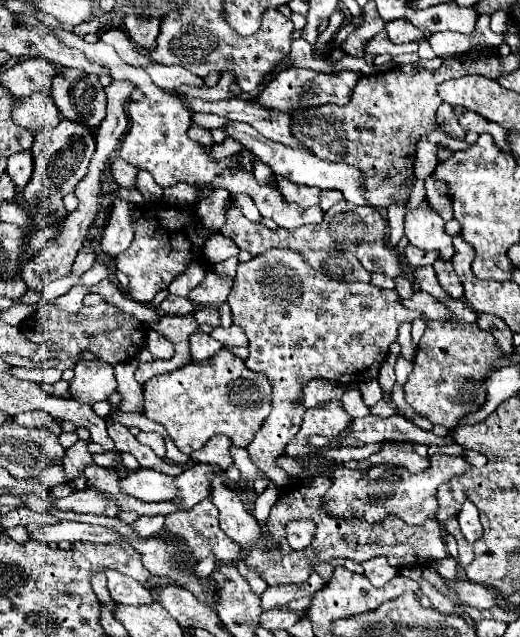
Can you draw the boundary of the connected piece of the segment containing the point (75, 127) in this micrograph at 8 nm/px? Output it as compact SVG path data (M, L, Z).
M60 119L56 127L36 133L34 145L32 145L34 175L20 195L26 207L30 209L30 215L38 229L54 223L60 215L66 215L62 197L70 193L74 185L86 175L94 147L96 147L94 133L88 131L84 123L70 123L70 119Z

